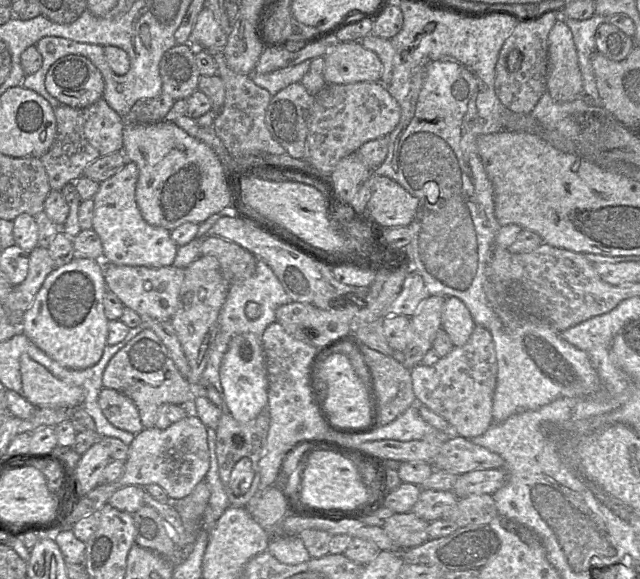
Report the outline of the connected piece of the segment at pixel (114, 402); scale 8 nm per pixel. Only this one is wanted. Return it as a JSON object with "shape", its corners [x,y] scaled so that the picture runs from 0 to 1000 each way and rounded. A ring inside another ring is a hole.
{"shape":[[[161,668],[153,684],[153,698],[178,737],[206,750],[225,741],[213,699],[184,675]]]}

